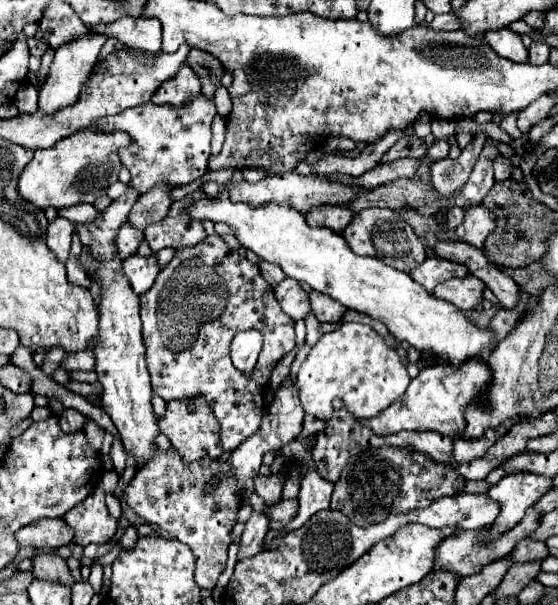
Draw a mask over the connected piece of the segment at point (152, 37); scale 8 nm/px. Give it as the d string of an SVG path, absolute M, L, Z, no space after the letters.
M125 16L111 24L95 24L89 26L97 34L115 36L129 48L139 48L147 52L161 50L161 24L153 18L131 18Z

